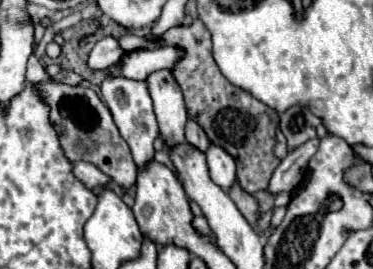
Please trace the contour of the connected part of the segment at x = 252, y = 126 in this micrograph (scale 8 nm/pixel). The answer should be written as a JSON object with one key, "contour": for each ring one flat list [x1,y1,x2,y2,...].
{"contour":[[195,20,191,26,175,26,167,30,161,36,161,42,169,46,179,46,183,50,183,58,173,68,173,76,183,90,189,116,193,120,199,120,199,126,207,132,207,138,213,144,219,144,235,158,237,180,241,182,243,190,251,194,257,190,265,190,273,170,279,166,279,158,273,154,279,114,255,100,249,92,233,86,221,74,211,54,211,34,201,20]]}

